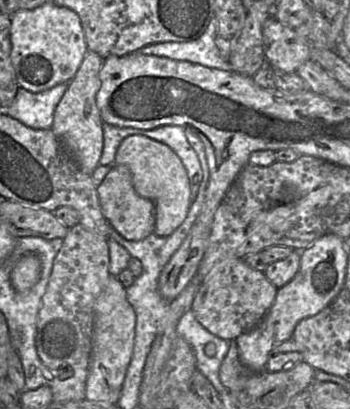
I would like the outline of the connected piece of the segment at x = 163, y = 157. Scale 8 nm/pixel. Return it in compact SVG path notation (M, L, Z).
M133 135L125 138L119 145L115 164L127 166L132 174L135 192L154 203L154 233L160 237L172 234L186 219L192 203L189 179L179 157L161 142Z

